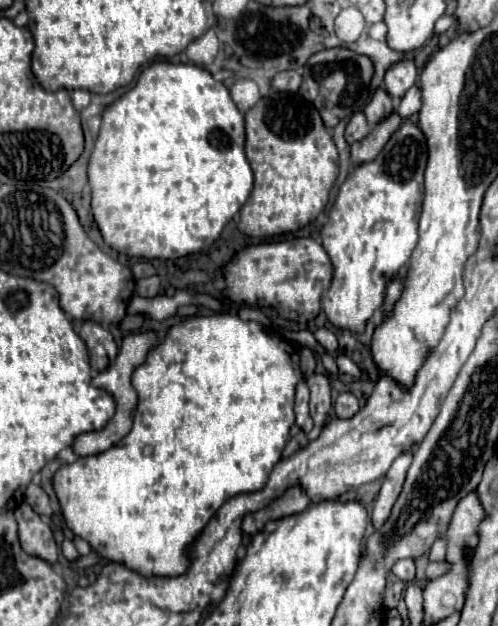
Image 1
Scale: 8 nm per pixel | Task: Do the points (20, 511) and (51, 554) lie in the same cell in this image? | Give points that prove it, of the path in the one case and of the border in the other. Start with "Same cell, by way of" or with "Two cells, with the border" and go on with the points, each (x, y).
Same cell, by way of (27, 537)

